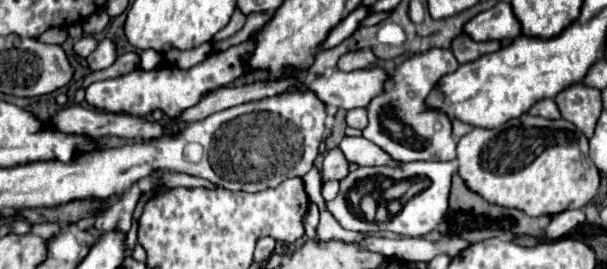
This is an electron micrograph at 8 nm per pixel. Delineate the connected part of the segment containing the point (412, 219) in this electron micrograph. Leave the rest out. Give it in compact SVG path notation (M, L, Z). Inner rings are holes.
M450 160L450 162L410 162L410 164L400 164L400 166L362 166L354 172L350 172L342 182L340 182L340 192L334 200L326 202L326 210L338 220L338 224L346 230L354 230L354 232L364 232L364 234L378 234L378 232L394 232L394 234L400 234L400 236L426 236L428 232L432 232L440 222L442 222L442 216L446 214L446 208L448 208L448 194L450 194L450 180L452 180L452 174L456 172L458 168L458 162L456 160ZM376 174L382 174L386 178L392 178L396 182L402 182L402 180L418 180L420 188L418 188L418 194L414 194L404 206L402 210L392 216L392 220L386 220L386 222L368 222L368 220L360 220L356 214L350 212L348 204L346 204L346 196L348 196L348 190L362 178L372 178Z

